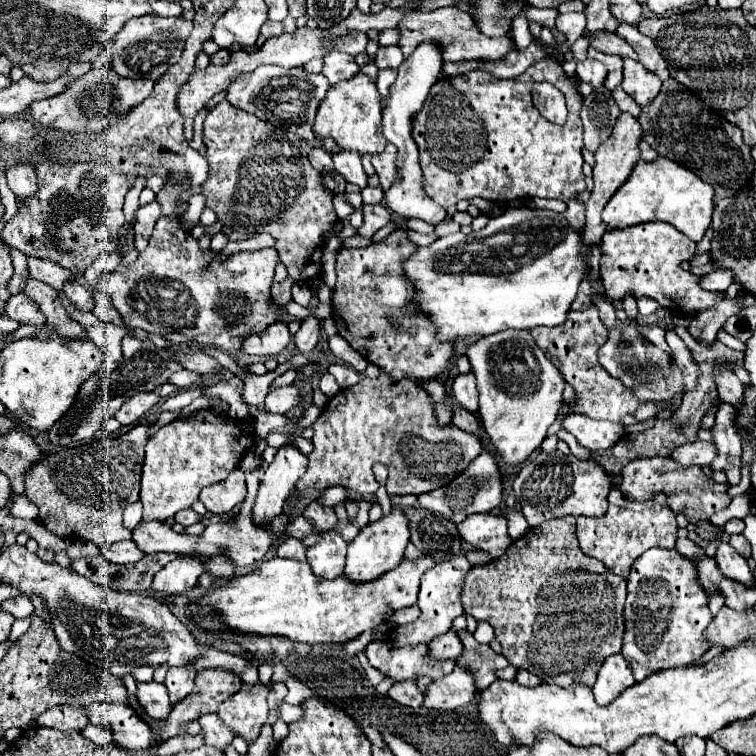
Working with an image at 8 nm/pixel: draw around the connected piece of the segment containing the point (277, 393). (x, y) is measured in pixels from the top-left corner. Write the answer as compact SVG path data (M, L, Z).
M295 386L277 388L265 396L265 408L271 414L287 414L299 402L301 402L301 396L299 396L299 390Z

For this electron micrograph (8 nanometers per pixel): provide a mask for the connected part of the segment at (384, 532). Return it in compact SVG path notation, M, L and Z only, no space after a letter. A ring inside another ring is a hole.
M393 506L393 510L389 514L385 514L377 522L371 522L365 528L361 528L361 534L349 544L345 574L351 580L367 582L369 578L377 578L379 574L383 574L387 570L393 570L401 562L407 542L409 542L409 522L407 522L407 516L405 516L405 512L401 508Z

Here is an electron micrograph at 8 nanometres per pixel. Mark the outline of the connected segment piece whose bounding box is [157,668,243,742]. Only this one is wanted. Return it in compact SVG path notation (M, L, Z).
M225 668L199 670L193 692L173 706L169 718L165 720L165 728L159 732L157 740L163 742L171 736L185 734L179 730L181 722L195 720L207 712L215 712L225 698L229 698L231 694L235 694L235 690L241 688L241 684L243 682L239 674L233 674L231 670Z

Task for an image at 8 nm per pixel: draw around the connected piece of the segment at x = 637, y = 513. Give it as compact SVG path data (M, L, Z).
M625 498L625 506L609 506L603 516L579 516L577 518L579 546L587 556L601 560L609 570L619 576L627 576L633 562L649 548L673 548L677 540L677 522L669 506L655 504L651 500L639 502Z

